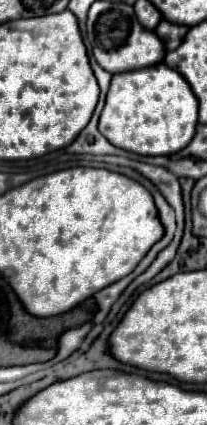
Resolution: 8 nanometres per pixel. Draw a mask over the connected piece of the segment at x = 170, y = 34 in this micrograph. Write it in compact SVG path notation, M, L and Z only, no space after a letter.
M162 19L160 25L156 27L156 35L164 41L166 51L174 51L182 43L186 33L188 33L186 25L176 25L176 23L170 23L166 19Z

